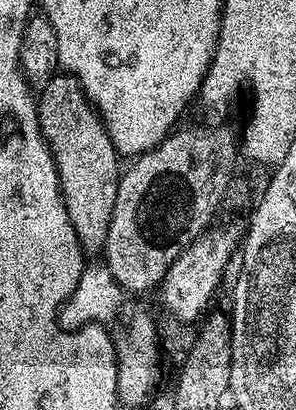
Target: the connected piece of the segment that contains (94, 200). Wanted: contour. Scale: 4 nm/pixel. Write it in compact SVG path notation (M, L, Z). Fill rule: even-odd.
M57 73L53 76L38 92L37 106L43 140L51 147L63 204L79 238L79 246L87 253L102 252L113 205L117 201L121 156L105 129L104 119L95 110L75 75Z

